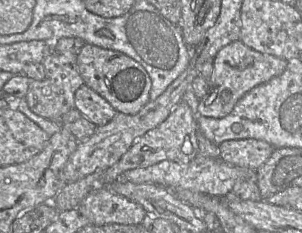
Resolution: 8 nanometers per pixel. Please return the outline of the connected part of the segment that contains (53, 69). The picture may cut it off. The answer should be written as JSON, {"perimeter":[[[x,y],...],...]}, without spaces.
{"perimeter":[[[50,52],[42,61],[45,76],[42,80],[30,80],[26,101],[29,108],[37,115],[54,123],[60,123],[63,115],[74,107],[74,95],[76,90],[84,85],[83,79],[77,68],[77,53]]]}

